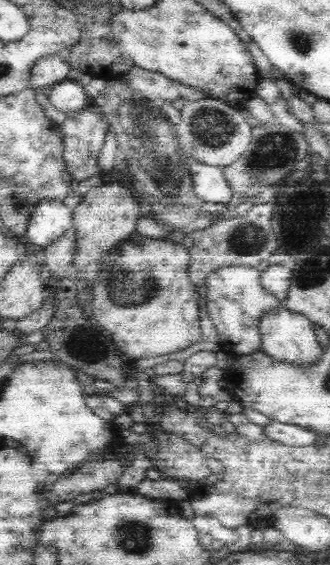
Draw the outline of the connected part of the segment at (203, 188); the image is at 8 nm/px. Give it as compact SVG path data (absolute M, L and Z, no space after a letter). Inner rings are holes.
M191 162L189 167L196 196L205 203L225 203L232 197L231 186L222 167Z

